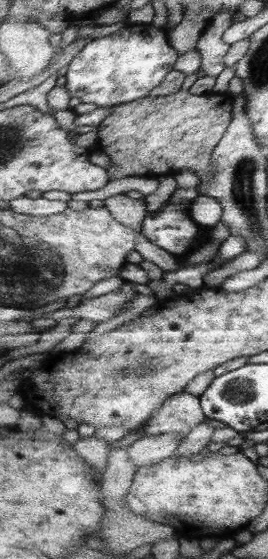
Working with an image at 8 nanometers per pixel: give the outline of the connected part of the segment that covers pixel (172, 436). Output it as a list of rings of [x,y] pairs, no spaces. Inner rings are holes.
[[[177,432],[161,435],[145,435],[130,446],[132,458],[138,467],[158,464],[168,457],[178,455],[187,435]]]

